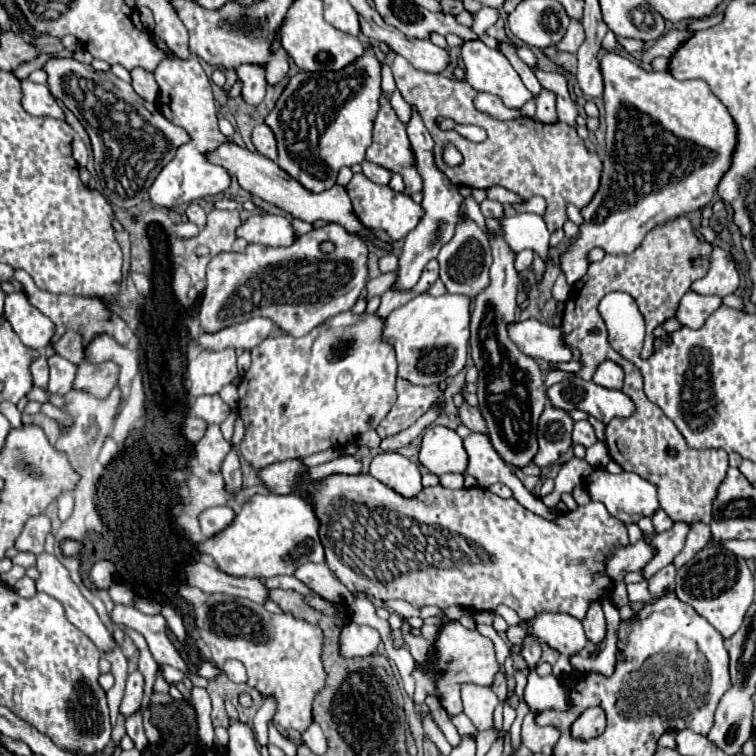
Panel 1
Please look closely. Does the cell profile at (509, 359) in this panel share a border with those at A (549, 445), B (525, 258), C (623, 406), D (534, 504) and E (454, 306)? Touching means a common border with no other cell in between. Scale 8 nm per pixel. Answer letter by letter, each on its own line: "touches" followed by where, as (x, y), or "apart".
A: touches (536, 432)
B: touches (514, 264)
C: touches (546, 396)
D: touches (497, 451)
E: touches (469, 331)

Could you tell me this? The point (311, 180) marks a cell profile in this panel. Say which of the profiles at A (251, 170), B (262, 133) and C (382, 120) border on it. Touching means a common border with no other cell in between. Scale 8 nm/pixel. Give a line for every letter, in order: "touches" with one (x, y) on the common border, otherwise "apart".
A: touches (300, 183)
B: touches (274, 138)
C: touches (373, 126)

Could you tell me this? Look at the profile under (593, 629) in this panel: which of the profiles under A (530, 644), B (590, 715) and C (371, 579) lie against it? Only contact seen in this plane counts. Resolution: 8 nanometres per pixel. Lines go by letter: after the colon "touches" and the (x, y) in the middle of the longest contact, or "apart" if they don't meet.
A: apart
B: apart
C: touches (587, 608)

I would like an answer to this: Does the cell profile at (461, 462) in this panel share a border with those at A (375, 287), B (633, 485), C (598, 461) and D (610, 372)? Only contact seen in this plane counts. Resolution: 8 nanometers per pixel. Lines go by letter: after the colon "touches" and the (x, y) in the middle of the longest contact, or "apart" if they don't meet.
A: apart
B: apart
C: apart
D: apart

